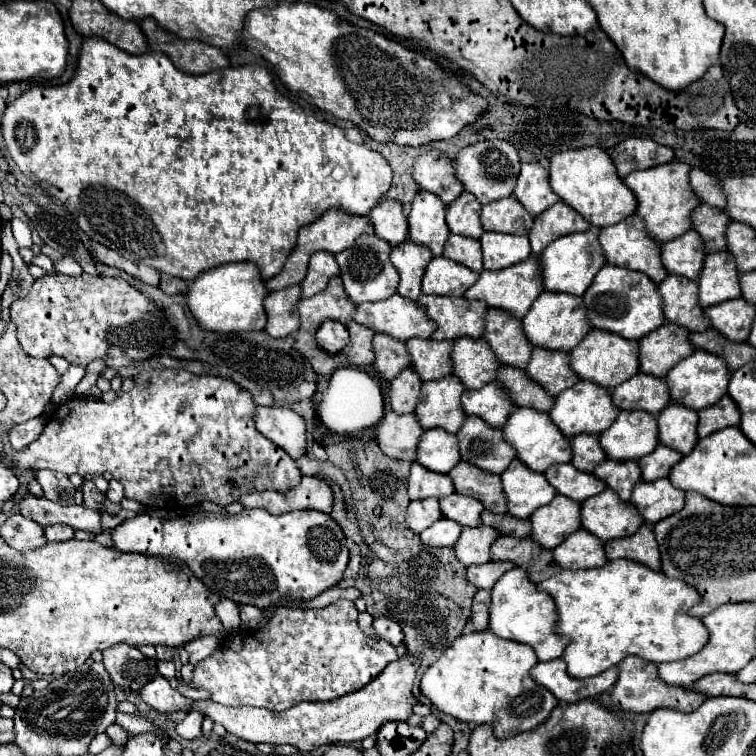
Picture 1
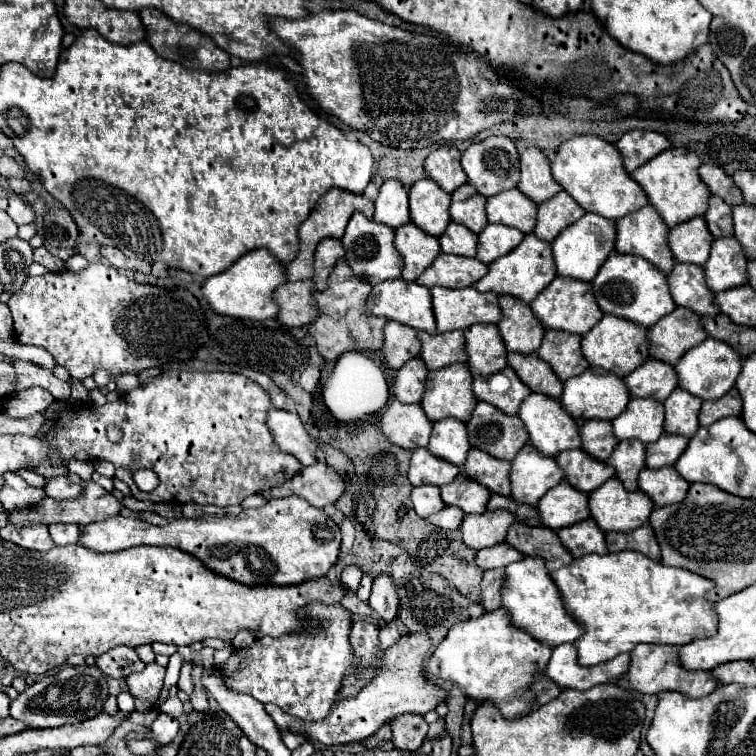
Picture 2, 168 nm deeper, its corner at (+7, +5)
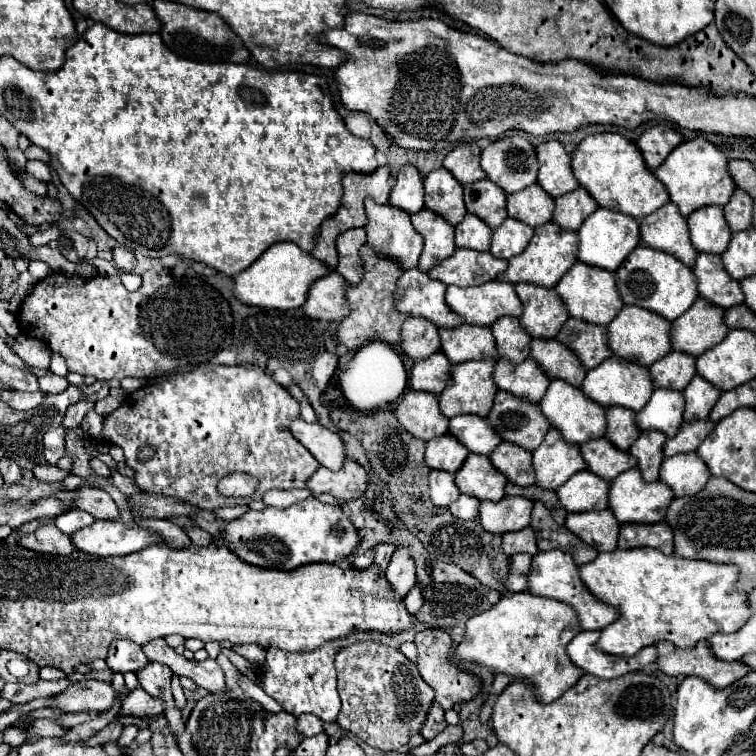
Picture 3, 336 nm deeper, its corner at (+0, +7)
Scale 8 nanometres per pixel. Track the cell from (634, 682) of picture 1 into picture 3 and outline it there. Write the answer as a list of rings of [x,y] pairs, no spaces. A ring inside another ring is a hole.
[[[659,641],[655,647],[659,653],[659,671],[669,677],[703,677],[703,681],[721,689],[729,687],[749,671],[749,667],[739,661],[719,661],[711,653],[707,641],[699,641],[693,649],[677,649],[669,641]]]

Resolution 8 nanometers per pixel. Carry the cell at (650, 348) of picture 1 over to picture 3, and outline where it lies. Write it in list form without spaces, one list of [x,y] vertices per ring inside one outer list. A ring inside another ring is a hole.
[[[697,297],[689,311],[671,321],[673,351],[699,357],[713,345],[721,343],[729,329],[723,323],[723,309]]]

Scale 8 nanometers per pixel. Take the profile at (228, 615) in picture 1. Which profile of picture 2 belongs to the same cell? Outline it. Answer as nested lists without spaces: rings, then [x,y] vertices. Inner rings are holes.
[[[238,631],[232,643],[236,649],[248,648],[255,642],[255,637],[250,631]]]

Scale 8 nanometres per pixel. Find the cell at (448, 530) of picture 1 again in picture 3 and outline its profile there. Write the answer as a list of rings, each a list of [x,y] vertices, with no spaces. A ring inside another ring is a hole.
[[[461,495],[453,505],[449,505],[449,511],[457,517],[457,519],[463,519],[463,521],[469,521],[469,519],[475,519],[477,513],[479,513],[479,501],[475,497],[469,497],[469,495]]]

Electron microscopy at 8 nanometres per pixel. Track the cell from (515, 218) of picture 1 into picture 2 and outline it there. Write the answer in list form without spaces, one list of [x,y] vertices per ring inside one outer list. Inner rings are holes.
[[[508,189],[494,195],[486,203],[486,213],[490,223],[502,223],[516,227],[524,233],[532,233],[536,225],[538,205],[530,201],[520,189]]]

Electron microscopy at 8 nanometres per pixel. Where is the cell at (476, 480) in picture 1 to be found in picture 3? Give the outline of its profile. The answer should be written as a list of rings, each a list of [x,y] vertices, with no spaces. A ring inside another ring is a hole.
[[[503,441],[491,455],[489,461],[515,485],[529,487],[533,485],[533,469],[531,469],[531,451],[525,451],[513,443]]]

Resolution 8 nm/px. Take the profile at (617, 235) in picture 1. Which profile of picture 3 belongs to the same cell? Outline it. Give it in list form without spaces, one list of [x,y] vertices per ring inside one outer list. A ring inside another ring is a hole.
[[[671,201],[639,221],[639,241],[677,257],[687,267],[691,267],[697,257],[697,251],[689,245],[687,219],[679,215],[677,205]]]

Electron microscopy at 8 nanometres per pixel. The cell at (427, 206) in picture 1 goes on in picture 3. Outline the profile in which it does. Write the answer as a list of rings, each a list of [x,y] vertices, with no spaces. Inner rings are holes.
[[[443,167],[429,173],[423,181],[425,185],[425,207],[443,217],[449,225],[463,221],[467,209],[463,203],[463,187],[455,177]]]

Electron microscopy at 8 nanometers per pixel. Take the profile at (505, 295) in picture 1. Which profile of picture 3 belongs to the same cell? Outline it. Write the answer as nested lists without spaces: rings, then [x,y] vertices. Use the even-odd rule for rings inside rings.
[[[545,223],[535,229],[535,235],[529,241],[529,245],[525,247],[525,251],[509,259],[509,267],[497,279],[513,283],[513,285],[515,283],[533,283],[533,285],[551,289],[577,261],[575,253],[577,253],[577,233],[565,231],[565,229],[557,227],[555,223]]]

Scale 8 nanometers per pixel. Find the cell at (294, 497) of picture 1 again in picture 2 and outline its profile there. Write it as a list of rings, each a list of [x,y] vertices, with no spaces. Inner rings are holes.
[[[316,463],[304,467],[302,473],[298,473],[294,479],[286,481],[284,485],[274,487],[270,491],[262,491],[260,495],[264,495],[266,499],[302,495],[314,507],[326,507],[326,505],[334,505],[342,493],[344,493],[342,477],[326,463]]]

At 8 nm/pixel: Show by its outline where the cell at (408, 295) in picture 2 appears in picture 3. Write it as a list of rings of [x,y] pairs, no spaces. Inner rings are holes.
[[[419,269],[403,271],[395,287],[395,309],[413,317],[429,319],[437,327],[459,327],[463,319],[449,311],[445,303],[445,289],[445,283],[429,279],[429,275]]]

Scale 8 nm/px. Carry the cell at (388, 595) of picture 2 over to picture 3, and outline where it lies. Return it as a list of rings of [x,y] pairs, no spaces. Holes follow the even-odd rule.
[[[397,549],[385,571],[385,579],[391,585],[393,593],[403,599],[415,585],[415,563],[407,549]]]

